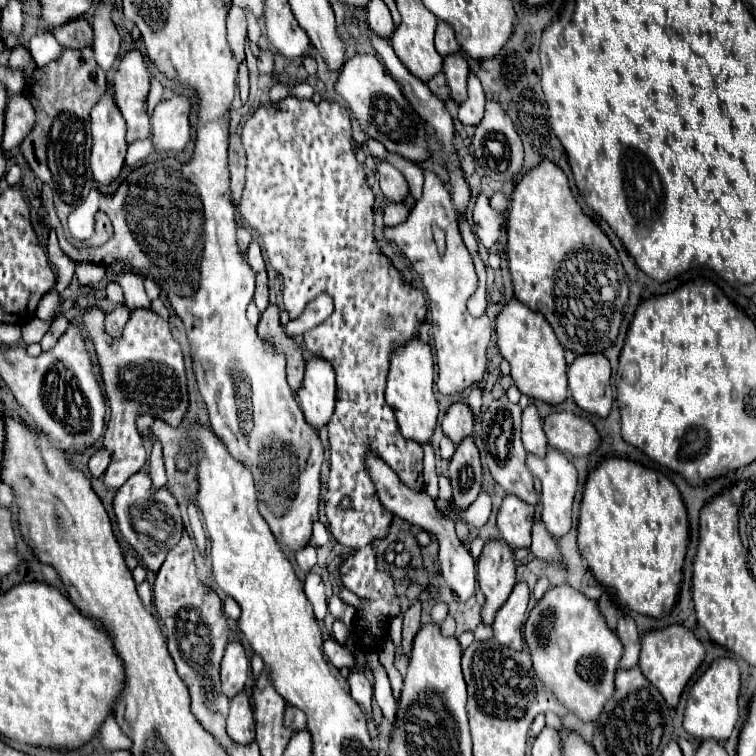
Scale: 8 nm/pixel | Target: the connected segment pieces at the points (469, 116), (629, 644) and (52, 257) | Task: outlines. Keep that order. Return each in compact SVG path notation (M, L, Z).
M475 74L469 76L469 98L459 104L459 122L465 126L477 126L485 112L485 92Z
M629 616L619 618L617 636L623 642L623 658L619 662L619 668L635 668L639 660L639 650L641 650L641 636L637 632L633 618Z
M55 229L49 231L49 244L47 244L47 258L51 262L51 266L55 268L55 276L57 276L57 284L55 290L59 294L63 294L63 290L71 284L73 274L75 274L75 262L69 260L61 248L59 248L57 233Z

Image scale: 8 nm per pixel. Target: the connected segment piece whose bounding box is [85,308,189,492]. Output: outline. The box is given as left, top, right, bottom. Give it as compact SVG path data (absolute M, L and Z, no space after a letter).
M99 308L85 310L85 328L95 344L97 360L101 364L101 374L105 382L105 392L111 406L111 418L107 424L107 432L103 436L103 444L111 450L113 460L105 470L103 484L107 490L115 492L117 488L121 488L121 484L125 484L125 480L131 474L139 472L147 462L141 434L135 426L135 416L147 410L153 418L161 418L177 428L183 422L189 408L189 390L183 352L179 342L173 340L167 320L159 318L155 312L147 308L137 308L131 312L123 336L117 340L107 336L103 322L105 312L101 312Z

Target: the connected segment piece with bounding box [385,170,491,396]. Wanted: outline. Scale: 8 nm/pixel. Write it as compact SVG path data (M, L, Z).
M425 170L423 196L417 200L409 218L393 228L385 228L385 236L397 244L423 280L429 294L429 310L433 320L433 338L437 350L437 390L445 396L459 394L483 380L487 368L487 346L491 338L491 322L485 316L473 318L467 312L467 300L477 290L477 274L471 256L463 244L457 212L449 200L445 182Z

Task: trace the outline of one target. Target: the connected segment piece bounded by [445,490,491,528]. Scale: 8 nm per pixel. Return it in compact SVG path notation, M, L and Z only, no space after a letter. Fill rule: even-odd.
M481 490L481 494L479 494L477 500L469 506L469 510L465 510L465 512L455 510L455 504L451 502L449 512L447 512L445 516L453 518L453 520L461 518L461 520L467 522L469 526L477 526L477 528L481 528L481 526L489 520L489 514L491 514L491 496L489 496L485 490Z

